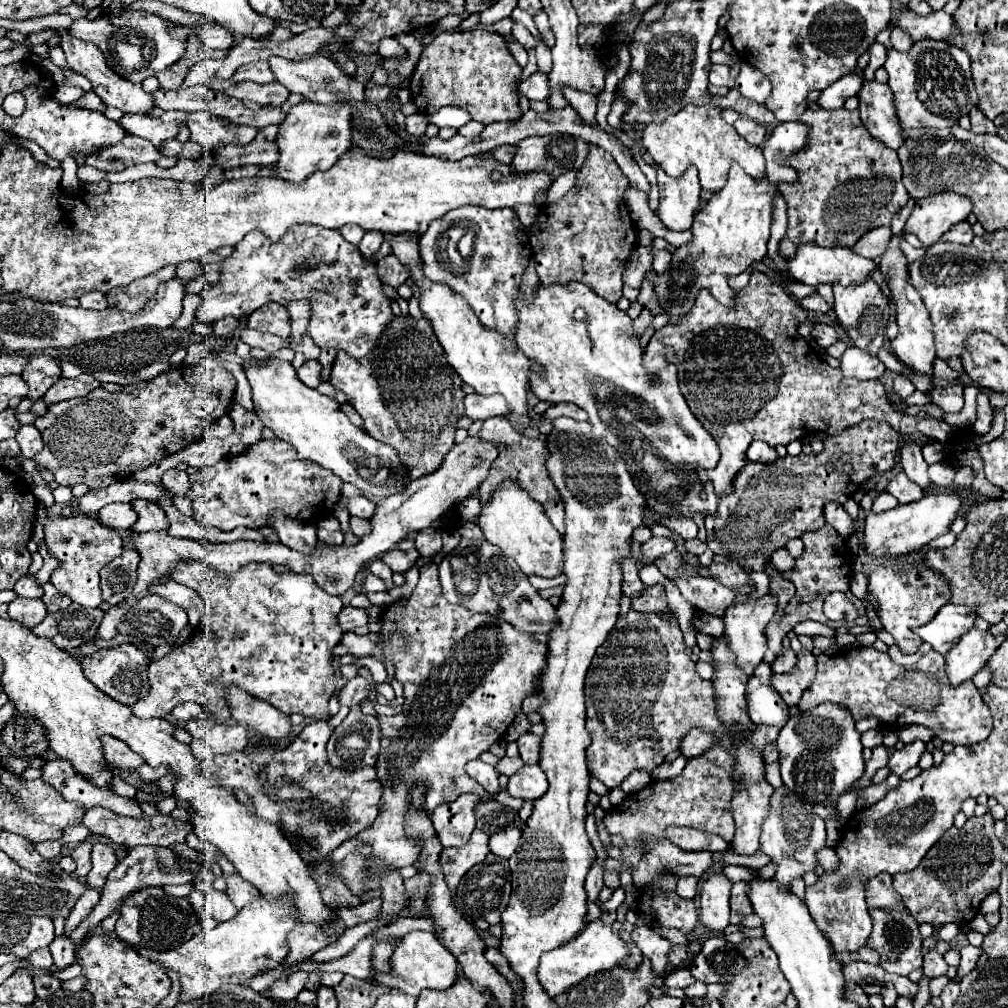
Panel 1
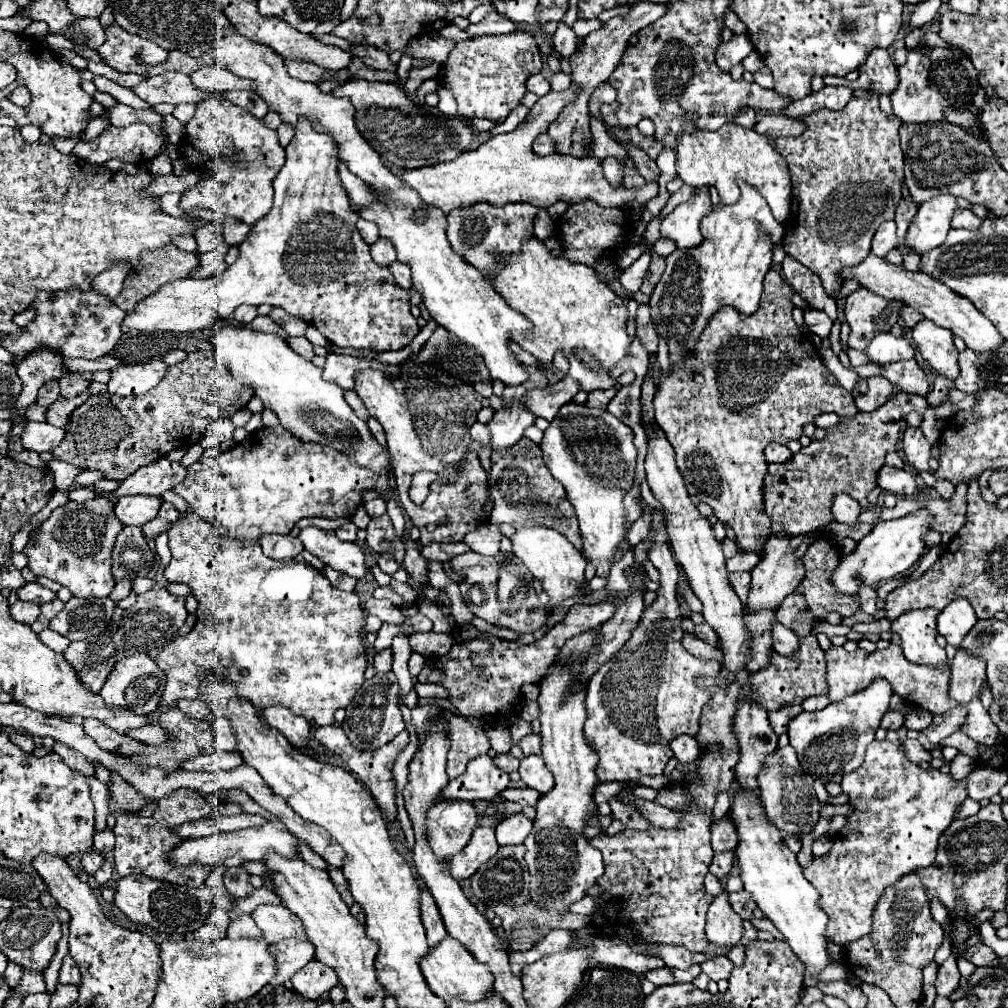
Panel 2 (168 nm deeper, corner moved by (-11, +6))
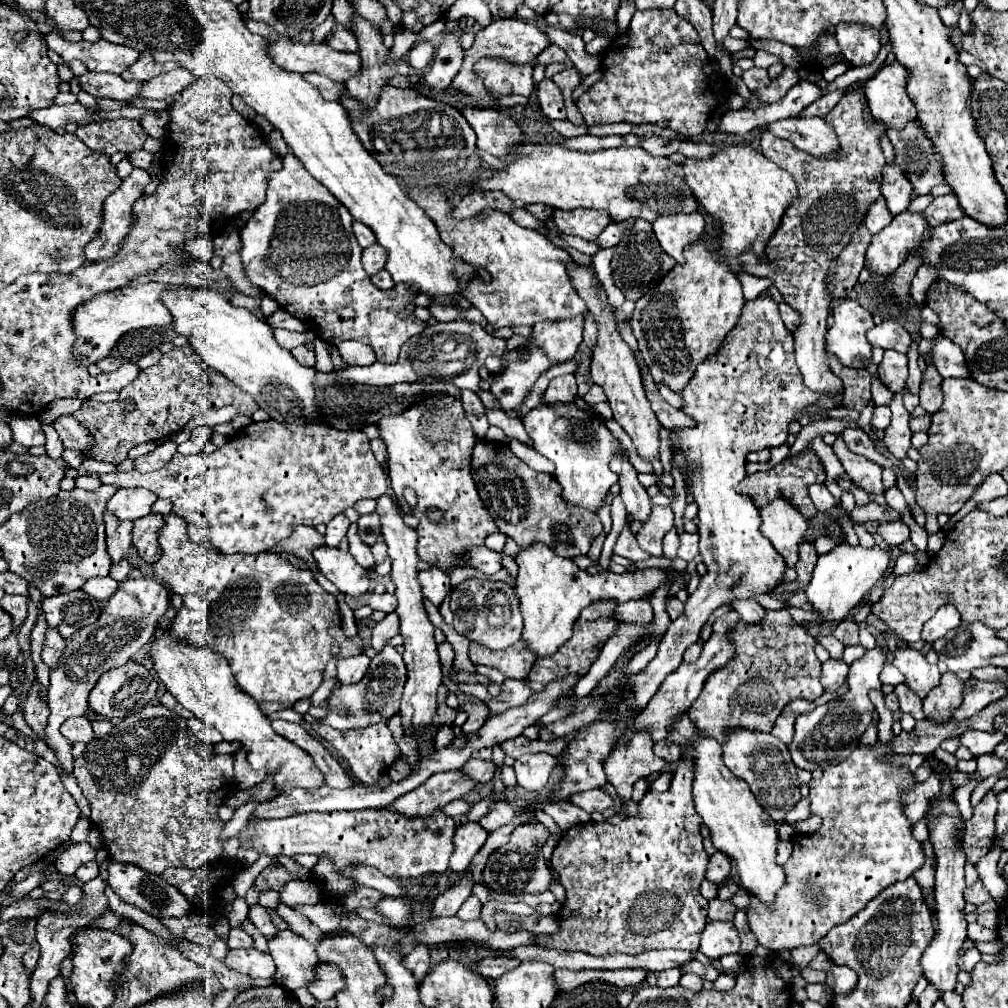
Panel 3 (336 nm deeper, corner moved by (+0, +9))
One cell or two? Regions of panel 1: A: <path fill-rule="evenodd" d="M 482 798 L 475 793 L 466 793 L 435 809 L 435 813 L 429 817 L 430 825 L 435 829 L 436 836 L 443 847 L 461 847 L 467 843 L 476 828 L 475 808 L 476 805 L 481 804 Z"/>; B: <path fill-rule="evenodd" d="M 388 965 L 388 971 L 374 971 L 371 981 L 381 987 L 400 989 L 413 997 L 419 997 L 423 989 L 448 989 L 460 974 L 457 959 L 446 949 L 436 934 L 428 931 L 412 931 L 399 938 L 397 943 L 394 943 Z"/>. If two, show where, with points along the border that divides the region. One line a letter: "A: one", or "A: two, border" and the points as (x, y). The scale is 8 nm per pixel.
A: one
B: one

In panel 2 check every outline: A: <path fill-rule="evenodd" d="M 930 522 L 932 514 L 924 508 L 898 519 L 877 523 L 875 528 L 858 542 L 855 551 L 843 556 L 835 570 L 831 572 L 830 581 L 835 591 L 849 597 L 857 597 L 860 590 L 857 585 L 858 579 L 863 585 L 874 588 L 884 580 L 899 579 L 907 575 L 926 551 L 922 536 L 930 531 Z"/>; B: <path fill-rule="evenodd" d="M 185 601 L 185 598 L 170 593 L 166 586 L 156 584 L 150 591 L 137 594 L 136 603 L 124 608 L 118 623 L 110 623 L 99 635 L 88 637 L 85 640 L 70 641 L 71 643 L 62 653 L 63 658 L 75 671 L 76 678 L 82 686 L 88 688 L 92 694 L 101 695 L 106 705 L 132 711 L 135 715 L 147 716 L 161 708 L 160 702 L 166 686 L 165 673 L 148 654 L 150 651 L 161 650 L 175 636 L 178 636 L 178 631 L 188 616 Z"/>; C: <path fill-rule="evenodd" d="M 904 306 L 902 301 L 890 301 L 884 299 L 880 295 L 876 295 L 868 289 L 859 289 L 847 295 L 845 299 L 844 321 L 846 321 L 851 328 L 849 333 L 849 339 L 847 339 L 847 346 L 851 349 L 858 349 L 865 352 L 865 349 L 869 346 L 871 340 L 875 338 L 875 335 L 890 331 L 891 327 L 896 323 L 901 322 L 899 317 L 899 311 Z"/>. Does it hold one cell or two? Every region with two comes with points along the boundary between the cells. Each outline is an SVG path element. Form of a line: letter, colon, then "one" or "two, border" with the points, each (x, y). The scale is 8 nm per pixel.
A: one
B: two, border (147, 654), (139, 652), (124, 657), (107, 675), (98, 693)
C: one

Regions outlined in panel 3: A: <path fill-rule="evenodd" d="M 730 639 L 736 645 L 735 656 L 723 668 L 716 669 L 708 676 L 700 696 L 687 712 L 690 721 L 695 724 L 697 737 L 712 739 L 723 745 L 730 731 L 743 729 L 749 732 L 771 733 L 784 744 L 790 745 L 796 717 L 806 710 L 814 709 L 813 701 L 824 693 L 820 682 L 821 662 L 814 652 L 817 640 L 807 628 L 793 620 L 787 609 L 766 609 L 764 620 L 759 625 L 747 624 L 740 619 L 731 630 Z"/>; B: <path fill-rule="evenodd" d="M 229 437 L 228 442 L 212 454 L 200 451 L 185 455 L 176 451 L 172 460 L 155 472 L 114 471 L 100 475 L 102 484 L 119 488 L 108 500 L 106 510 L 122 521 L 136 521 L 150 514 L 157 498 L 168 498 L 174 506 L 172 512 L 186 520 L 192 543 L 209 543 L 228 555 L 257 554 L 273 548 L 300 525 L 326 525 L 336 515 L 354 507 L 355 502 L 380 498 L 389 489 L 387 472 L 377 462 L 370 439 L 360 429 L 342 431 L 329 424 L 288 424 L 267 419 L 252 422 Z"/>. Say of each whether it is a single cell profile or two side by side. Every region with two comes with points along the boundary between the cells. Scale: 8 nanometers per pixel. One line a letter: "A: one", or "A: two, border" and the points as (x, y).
A: two, border (812, 701), (806, 701), (803, 698), (792, 700), (777, 716), (770, 730), (771, 732)
B: two, border (119, 488), (141, 486), (151, 491), (157, 497)

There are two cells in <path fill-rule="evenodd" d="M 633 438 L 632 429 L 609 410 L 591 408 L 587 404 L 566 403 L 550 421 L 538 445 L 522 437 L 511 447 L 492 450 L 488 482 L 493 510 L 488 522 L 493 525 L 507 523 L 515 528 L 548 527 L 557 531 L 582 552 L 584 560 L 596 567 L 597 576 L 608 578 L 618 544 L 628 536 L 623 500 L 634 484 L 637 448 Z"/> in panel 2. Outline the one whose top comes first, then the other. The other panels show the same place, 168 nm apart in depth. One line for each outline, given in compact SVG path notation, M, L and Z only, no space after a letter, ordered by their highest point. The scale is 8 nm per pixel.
M566 403L559 410L539 443L546 467L563 485L567 499L574 507L583 543L583 558L594 565L597 576L608 578L614 555L621 540L627 538L626 514L623 500L631 489L635 475L637 448L633 442L632 429L609 410L588 407L587 404Z
M527 437L503 450L492 450L491 472L489 473L490 499L493 510L488 522L493 525L507 523L515 528L524 526L548 527L557 531L579 552L583 552L582 537L574 507L567 499L563 485L548 470L543 460L539 444L536 445Z

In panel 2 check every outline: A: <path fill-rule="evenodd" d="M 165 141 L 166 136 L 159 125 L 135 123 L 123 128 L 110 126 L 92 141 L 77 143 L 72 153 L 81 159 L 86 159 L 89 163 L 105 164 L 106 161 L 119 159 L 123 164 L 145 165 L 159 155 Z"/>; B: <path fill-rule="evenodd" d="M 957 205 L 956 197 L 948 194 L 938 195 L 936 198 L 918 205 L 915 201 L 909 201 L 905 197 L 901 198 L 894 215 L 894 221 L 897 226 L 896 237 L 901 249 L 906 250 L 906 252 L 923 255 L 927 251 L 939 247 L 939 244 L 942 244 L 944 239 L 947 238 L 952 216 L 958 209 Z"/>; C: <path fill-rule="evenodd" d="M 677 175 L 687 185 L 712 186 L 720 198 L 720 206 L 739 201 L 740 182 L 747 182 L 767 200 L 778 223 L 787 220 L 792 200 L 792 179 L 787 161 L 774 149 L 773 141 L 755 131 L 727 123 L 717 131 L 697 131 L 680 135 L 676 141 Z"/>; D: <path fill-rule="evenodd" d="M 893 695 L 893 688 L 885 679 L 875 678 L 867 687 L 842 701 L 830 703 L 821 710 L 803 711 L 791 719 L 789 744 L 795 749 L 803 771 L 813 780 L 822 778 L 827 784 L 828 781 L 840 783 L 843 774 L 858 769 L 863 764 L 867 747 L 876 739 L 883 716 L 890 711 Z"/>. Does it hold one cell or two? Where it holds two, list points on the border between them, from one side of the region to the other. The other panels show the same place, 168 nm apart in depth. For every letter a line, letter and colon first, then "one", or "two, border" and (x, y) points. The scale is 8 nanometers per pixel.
A: one
B: two, border (919, 204), (908, 225), (905, 238), (899, 245)
C: one
D: one

